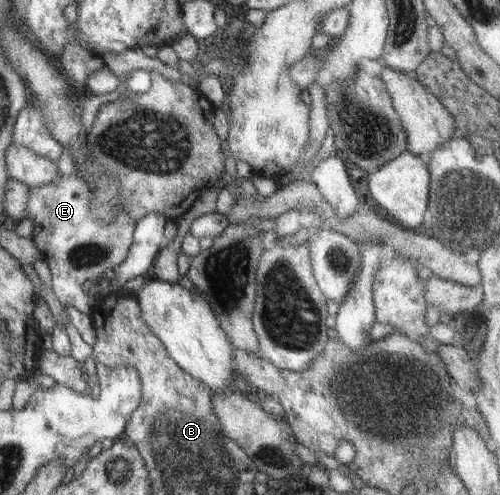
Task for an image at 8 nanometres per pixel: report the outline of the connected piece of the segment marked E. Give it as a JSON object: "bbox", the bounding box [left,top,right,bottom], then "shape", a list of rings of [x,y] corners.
{"bbox":[25,173,136,306],"shape":[[[63,173],[43,187],[29,191],[25,207],[25,218],[33,219],[32,239],[47,262],[51,272],[52,290],[64,306],[72,306],[71,297],[61,295],[61,277],[73,280],[73,289],[93,276],[102,276],[104,271],[123,263],[133,243],[136,221],[126,211],[115,210],[115,218],[109,224],[99,224],[91,212],[93,192],[88,183],[79,175],[65,176]]]}

